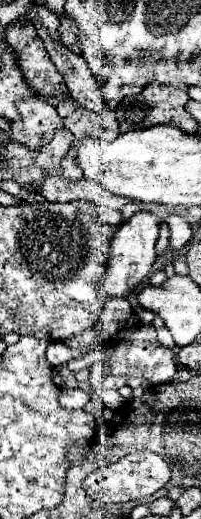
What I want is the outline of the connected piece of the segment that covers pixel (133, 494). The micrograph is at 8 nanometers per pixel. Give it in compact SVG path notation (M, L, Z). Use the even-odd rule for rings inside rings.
M140 451L130 455L130 465L98 467L82 481L82 487L92 499L100 503L128 503L128 501L150 497L152 493L162 489L168 481L170 481L170 467L166 465L166 461L156 453Z

